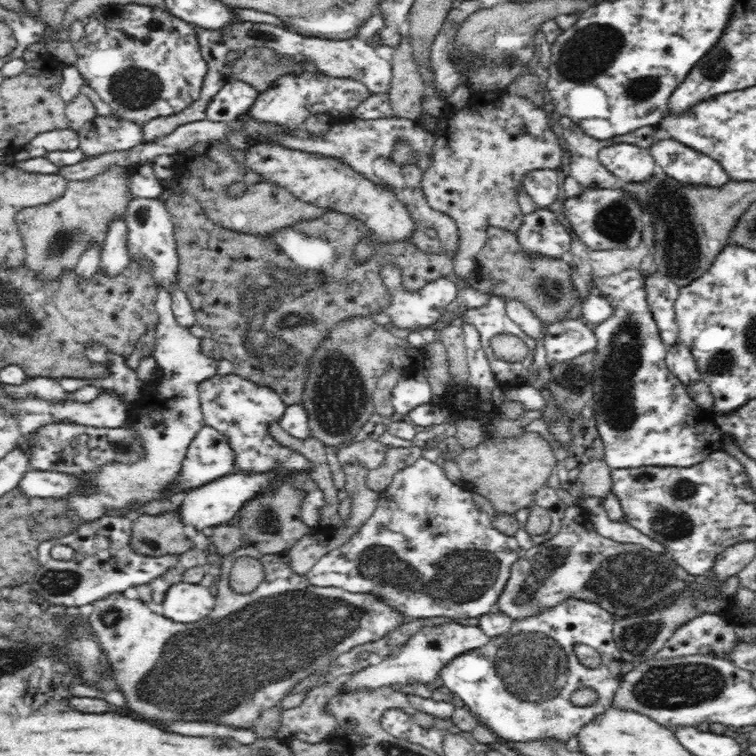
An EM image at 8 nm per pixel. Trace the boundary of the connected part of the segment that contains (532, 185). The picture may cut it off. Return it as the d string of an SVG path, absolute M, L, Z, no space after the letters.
M556 169L533 170L523 178L521 186L540 209L558 207L558 172Z

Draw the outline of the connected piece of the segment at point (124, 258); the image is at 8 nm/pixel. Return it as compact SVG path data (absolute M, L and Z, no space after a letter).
M123 217L110 222L106 238L102 243L99 268L108 276L118 276L131 262L127 247L128 229Z

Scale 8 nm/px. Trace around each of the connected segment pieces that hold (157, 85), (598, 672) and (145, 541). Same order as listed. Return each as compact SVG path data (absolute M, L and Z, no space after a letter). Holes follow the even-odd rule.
M127 2L125 5L97 8L84 23L84 36L74 43L77 55L74 66L85 84L94 88L117 117L143 126L152 118L178 114L200 98L208 66L201 54L196 29L189 22L173 17L160 6L150 7Z
M567 598L534 616L514 619L507 633L489 637L483 647L454 658L440 670L439 683L460 696L503 742L555 738L566 743L587 722L612 706L614 693L625 676L613 635L616 619L599 604ZM576 643L585 643L598 651L601 662L597 668L580 664L574 653Z
M174 512L139 515L128 523L129 544L132 550L144 556L181 555L193 548L183 526L180 515Z

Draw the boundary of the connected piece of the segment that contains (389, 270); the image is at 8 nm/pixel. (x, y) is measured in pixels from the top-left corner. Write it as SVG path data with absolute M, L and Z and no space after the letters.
M395 264L384 265L380 271L382 282L389 288L391 294L390 305L384 309L384 314L392 318L391 328L406 333L416 326L438 327L441 320L442 310L456 298L458 287L448 279L448 277L436 278L432 282L426 283L420 290L409 291L402 288L402 272Z

